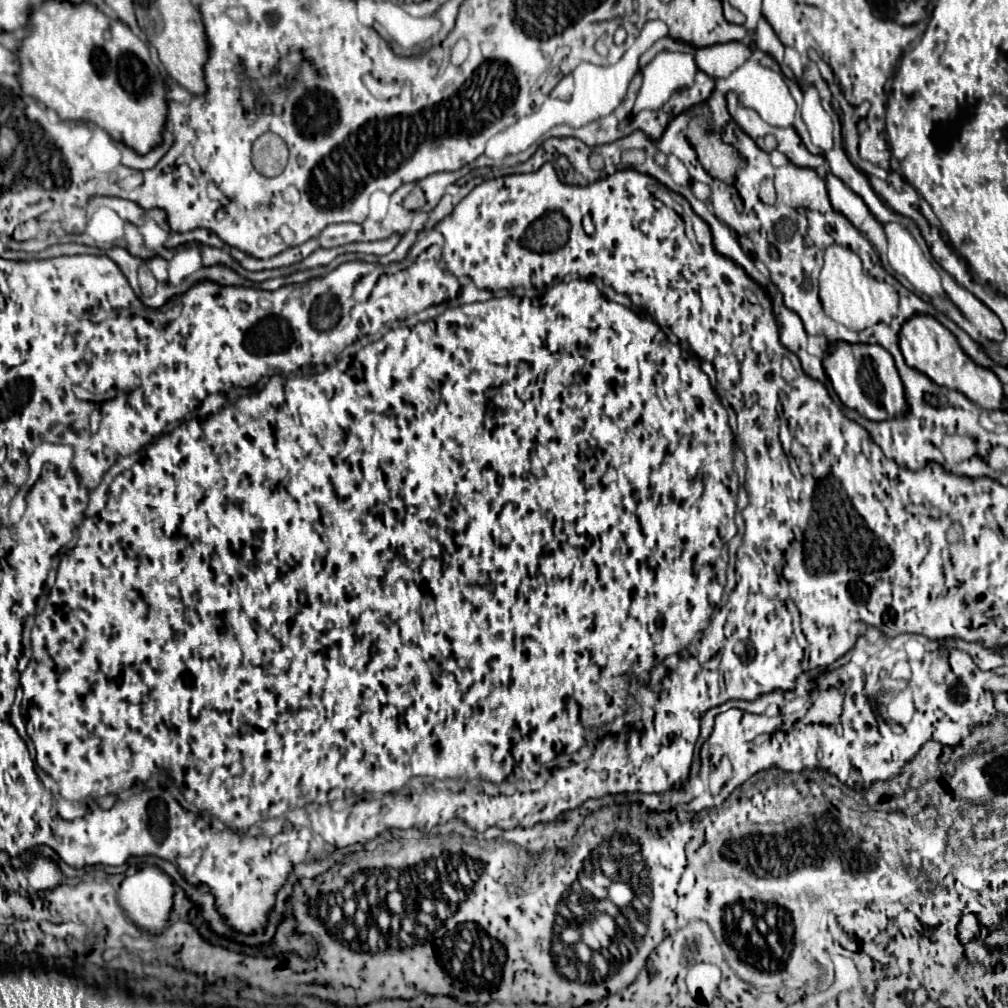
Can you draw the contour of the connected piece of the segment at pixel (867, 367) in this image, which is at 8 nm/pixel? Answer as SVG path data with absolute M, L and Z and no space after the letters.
M844 340L832 342L828 354L824 356L824 370L842 404L854 408L864 418L886 420L904 414L906 400L902 380L896 372L890 352L880 348L880 344L852 344Z

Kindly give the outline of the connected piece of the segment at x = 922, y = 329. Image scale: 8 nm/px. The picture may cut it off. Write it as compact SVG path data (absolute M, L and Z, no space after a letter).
M914 314L908 318L900 330L900 350L910 368L926 374L936 384L962 392L982 408L1002 410L1004 390L1000 380L996 380L996 374L990 368L980 368L976 362L972 362L972 358L960 348L956 336L948 332L948 328L944 328L934 316Z

